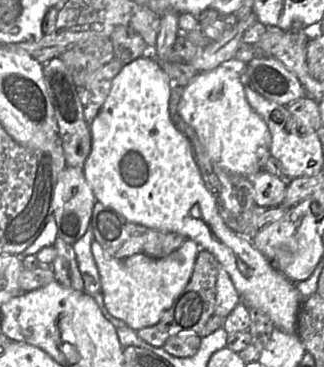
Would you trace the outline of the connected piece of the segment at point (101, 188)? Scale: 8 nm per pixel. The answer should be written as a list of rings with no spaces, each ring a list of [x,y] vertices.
[[[152,53],[147,56],[137,58],[129,64],[124,65],[119,74],[113,79],[110,92],[101,110],[89,126],[91,133],[91,152],[83,166],[84,176],[91,186],[96,200],[104,206],[115,209],[130,222],[159,231],[176,232],[197,243],[201,250],[210,252],[216,258],[218,264],[227,271],[236,290],[241,296],[241,303],[244,303],[247,306],[252,306],[266,314],[273,322],[275,328],[278,328],[288,334],[296,334],[298,313],[303,303],[302,296],[296,287],[296,283],[290,281],[286,276],[284,276],[269,259],[267,259],[254,247],[252,243],[253,239],[239,237],[224,223],[223,219],[219,215],[216,200],[208,191],[203,181],[200,169],[195,160],[195,151],[191,139],[177,128],[171,118],[169,110],[171,91],[171,79],[169,75],[160,67],[159,62],[152,56]]]

